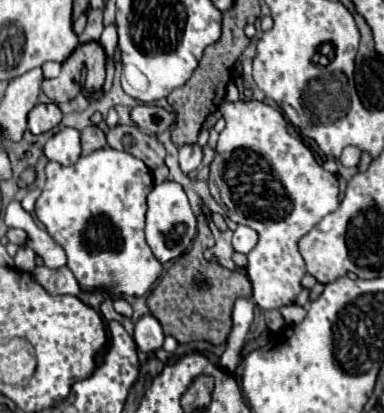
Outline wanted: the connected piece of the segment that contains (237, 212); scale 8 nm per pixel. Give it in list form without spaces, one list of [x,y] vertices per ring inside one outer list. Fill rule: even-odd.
[[[224,102],[220,106],[222,118],[226,120],[226,128],[220,132],[216,158],[210,164],[210,180],[218,186],[222,202],[228,210],[228,218],[246,224],[258,232],[258,244],[248,252],[246,274],[252,282],[252,294],[248,298],[238,298],[232,308],[232,330],[226,340],[226,350],[220,356],[220,366],[228,372],[234,372],[240,360],[240,350],[244,346],[246,334],[252,326],[252,310],[254,306],[262,310],[274,310],[288,304],[294,304],[296,296],[302,292],[302,276],[306,274],[304,258],[298,250],[298,240],[306,236],[326,214],[338,208],[338,180],[334,174],[326,172],[312,156],[312,152],[304,146],[300,138],[288,134],[288,124],[284,116],[270,108],[264,102]]]

